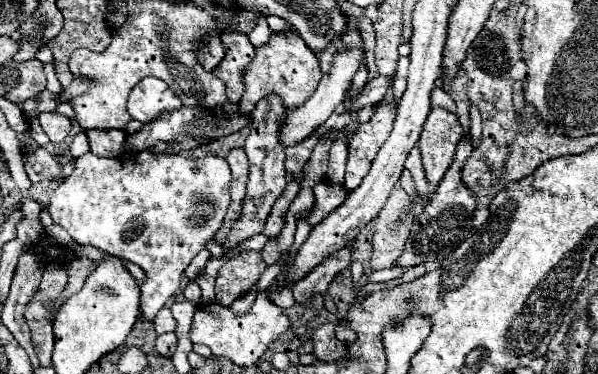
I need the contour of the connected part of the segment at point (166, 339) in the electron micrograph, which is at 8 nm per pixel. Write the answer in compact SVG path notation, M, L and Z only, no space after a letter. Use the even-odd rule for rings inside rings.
M174 332L163 333L157 337L155 341L155 349L157 353L165 355L165 357L171 357L175 353L175 347L177 347L177 337Z

